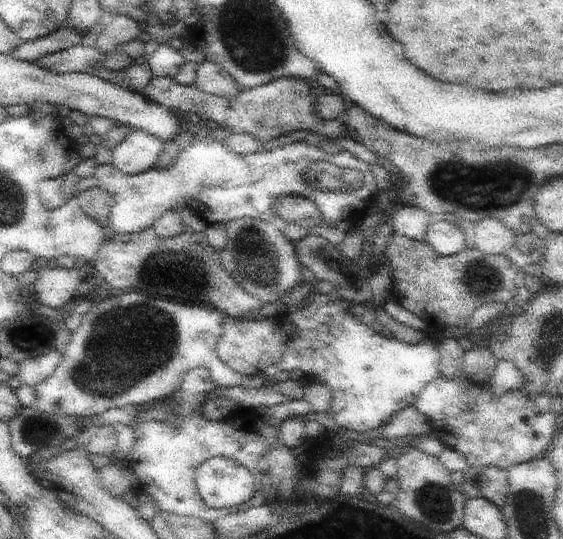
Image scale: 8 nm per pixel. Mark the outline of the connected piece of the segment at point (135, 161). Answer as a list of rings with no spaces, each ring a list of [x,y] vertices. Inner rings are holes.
[[[131,129],[112,149],[112,163],[125,174],[136,175],[156,166],[164,142],[144,130]]]

